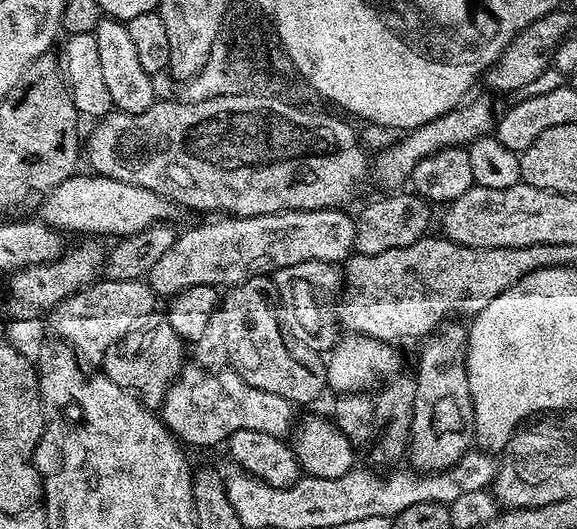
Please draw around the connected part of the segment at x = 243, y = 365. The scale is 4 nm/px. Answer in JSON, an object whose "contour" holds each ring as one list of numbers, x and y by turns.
{"contour":[[271,276,251,277,241,285,231,286,228,293,223,294,222,304,218,312,226,319,226,351,228,352,228,365,239,375,250,387,258,387,258,391,266,391,270,395,282,395,282,399,292,402,293,406,308,405,320,397,320,392,325,392,326,382,319,372,311,373,302,362,296,361,294,354,288,350,284,342,285,330,282,328,281,318,277,310,268,306,269,295,275,294,276,284,272,282]]}

